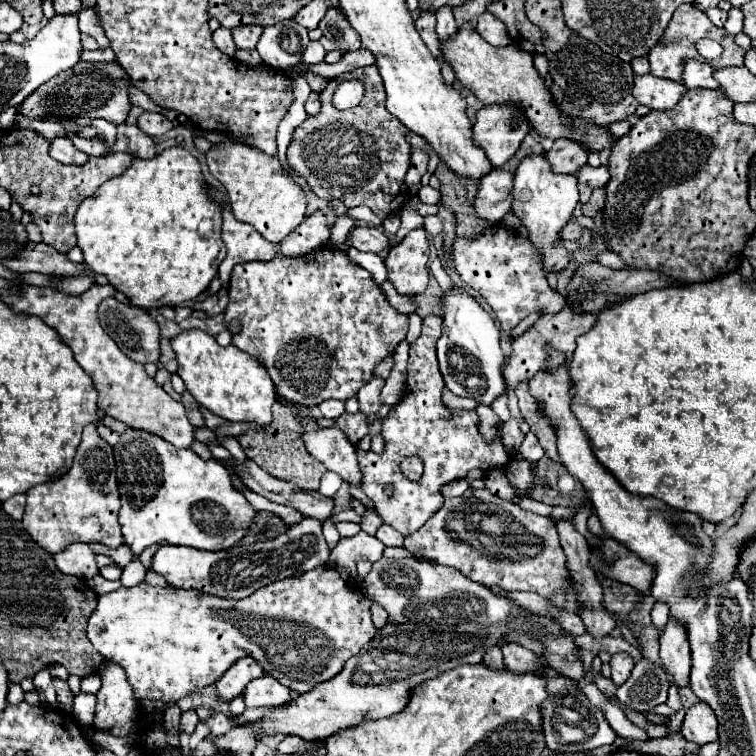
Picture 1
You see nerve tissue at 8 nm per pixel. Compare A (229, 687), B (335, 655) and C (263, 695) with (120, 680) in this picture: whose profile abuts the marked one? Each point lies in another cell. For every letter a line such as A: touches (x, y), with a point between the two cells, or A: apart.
A: apart
B: touches (126, 678)
C: apart

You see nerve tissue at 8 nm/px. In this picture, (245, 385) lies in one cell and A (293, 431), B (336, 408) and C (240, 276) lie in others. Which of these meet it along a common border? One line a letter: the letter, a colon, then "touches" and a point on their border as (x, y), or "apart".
A: touches (271, 417)
B: apart
C: touches (260, 364)

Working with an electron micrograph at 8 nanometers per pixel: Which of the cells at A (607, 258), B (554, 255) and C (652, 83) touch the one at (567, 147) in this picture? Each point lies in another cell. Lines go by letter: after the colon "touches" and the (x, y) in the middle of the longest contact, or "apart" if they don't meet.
A: apart
B: touches (552, 169)
C: apart

